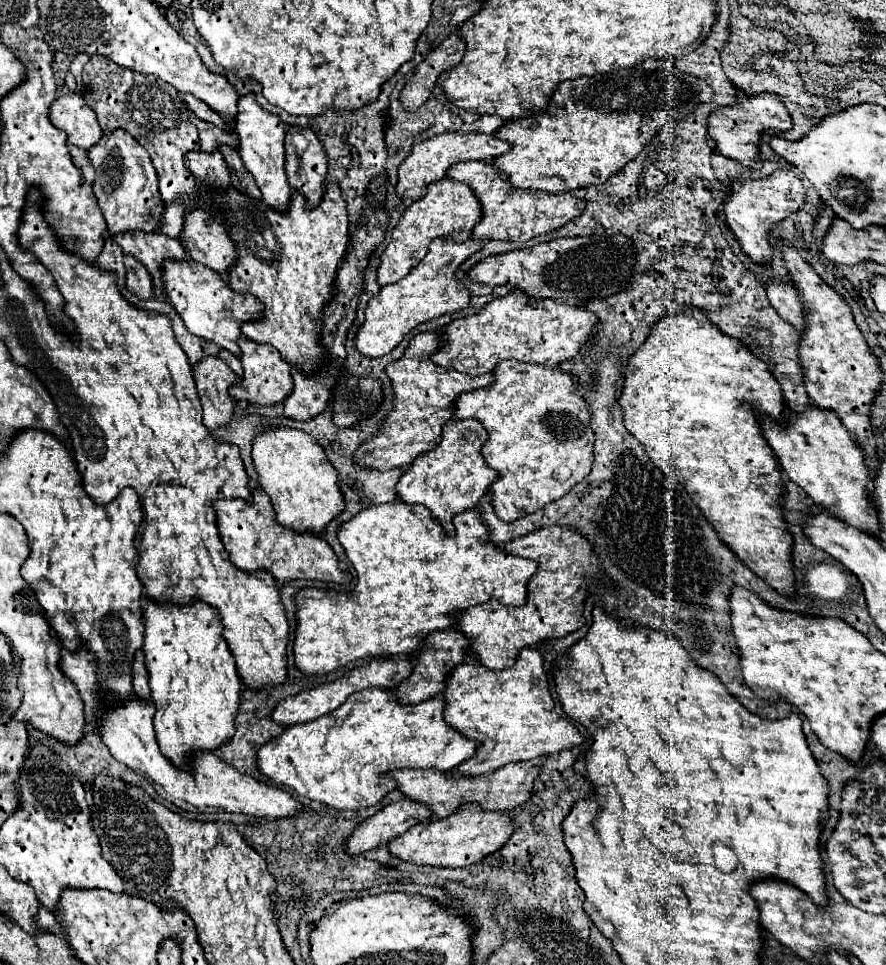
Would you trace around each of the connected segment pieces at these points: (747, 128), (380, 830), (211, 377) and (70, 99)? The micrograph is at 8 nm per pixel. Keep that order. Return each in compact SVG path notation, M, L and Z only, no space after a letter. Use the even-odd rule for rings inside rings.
M761 94L761 96L739 96L739 104L733 108L721 108L709 116L709 136L715 142L715 148L719 154L739 162L745 168L761 168L759 160L759 142L761 134L767 130L773 132L787 132L791 130L791 116L783 104L781 98L771 96L771 94Z
M401 800L381 808L369 820L361 822L353 836L349 838L347 852L363 854L367 850L379 848L389 840L401 836L411 826L419 822L427 822L431 818L431 810L427 804L419 804L415 800Z
M203 358L195 370L195 384L203 406L203 424L209 430L223 428L233 414L233 398L229 396L229 386L237 386L239 378L233 370L219 358Z
M67 94L53 102L49 120L67 134L69 144L91 150L103 136L95 112L81 100L81 94Z

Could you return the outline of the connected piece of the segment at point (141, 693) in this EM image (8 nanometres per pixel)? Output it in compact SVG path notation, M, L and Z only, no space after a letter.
M137 652L135 662L133 662L133 688L135 688L135 696L139 696L141 700L151 700L149 696L149 674L145 668L145 654Z

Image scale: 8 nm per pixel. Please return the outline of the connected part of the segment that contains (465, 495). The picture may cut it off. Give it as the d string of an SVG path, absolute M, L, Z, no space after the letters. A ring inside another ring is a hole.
M473 418L467 420L449 420L443 426L443 436L437 450L419 456L401 476L397 484L397 494L407 504L423 504L439 520L447 534L452 535L451 520L455 514L475 508L479 498L489 492L489 486L499 478L493 468L483 460L481 448L487 440L487 430Z

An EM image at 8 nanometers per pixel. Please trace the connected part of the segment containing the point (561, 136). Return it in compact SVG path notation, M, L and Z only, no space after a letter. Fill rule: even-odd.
M675 66L657 70L619 70L613 74L599 74L593 78L577 78L559 84L555 96L551 98L549 110L531 118L507 122L497 136L511 144L511 150L493 160L493 166L511 180L515 188L543 190L549 194L569 192L577 188L587 188L593 184L603 184L611 176L619 174L623 166L639 156L639 152L651 144L657 130L665 124L677 124L687 118L699 104L713 102L713 88L693 74L679 72Z

